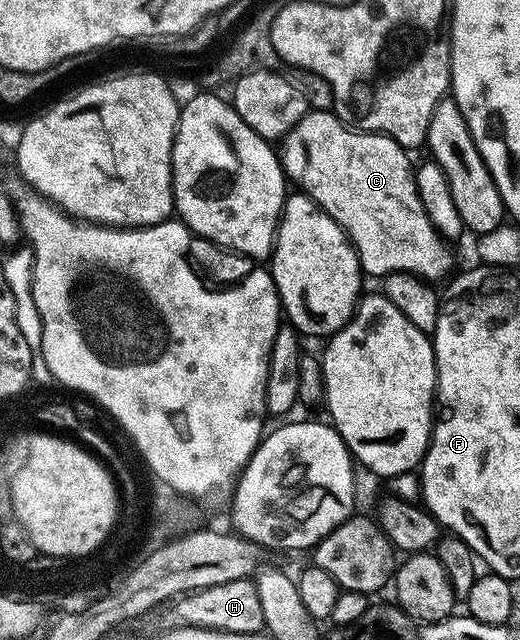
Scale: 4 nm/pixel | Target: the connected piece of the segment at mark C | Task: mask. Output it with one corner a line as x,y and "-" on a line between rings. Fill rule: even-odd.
329,108
306,112
299,124
285,135
283,145
285,147
280,147
279,157
286,175
292,181
294,178
301,185
298,187
343,227
349,241
357,249
357,258
366,275
413,274
417,278
434,280
448,279
454,273
453,250
449,247
452,245
442,237
435,224
431,224
423,208
423,200
419,200
415,166
409,163
405,155
408,154
406,147
386,134
346,126

